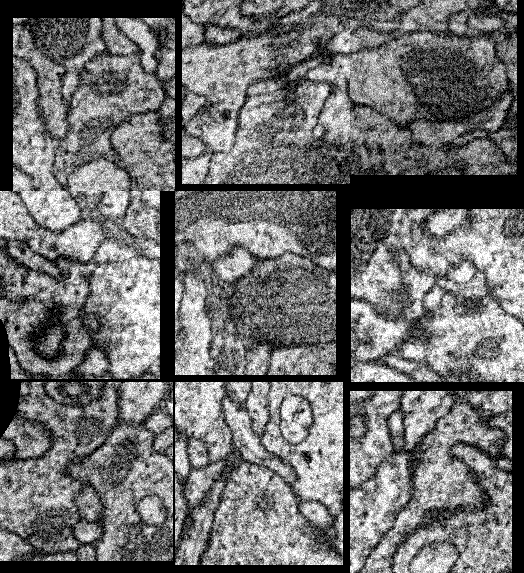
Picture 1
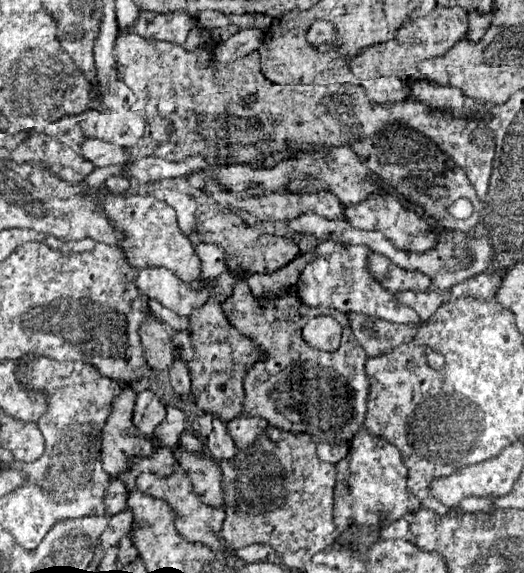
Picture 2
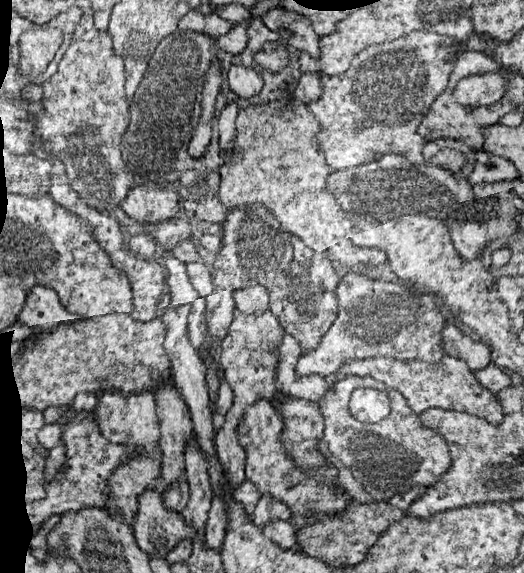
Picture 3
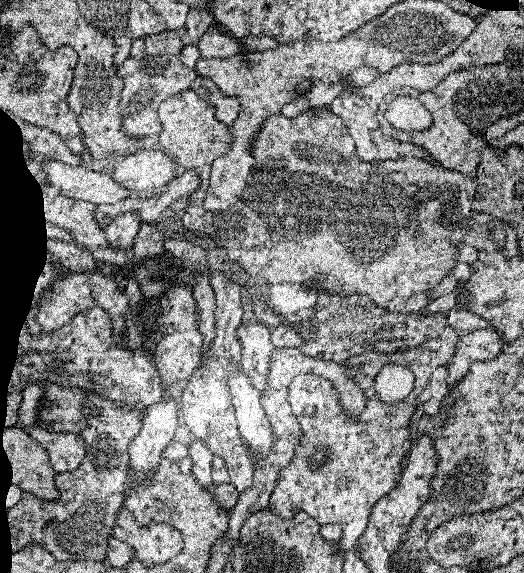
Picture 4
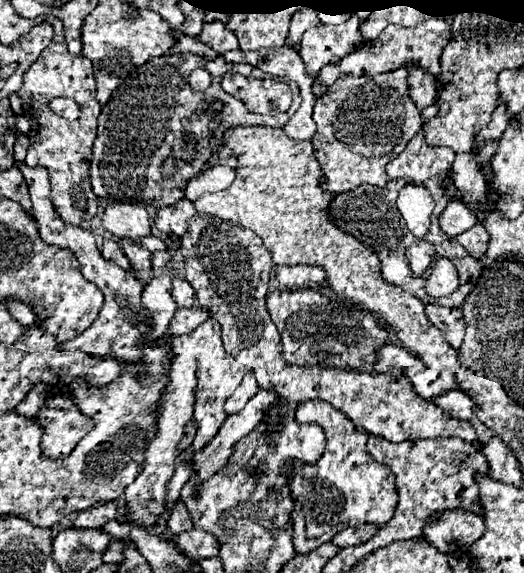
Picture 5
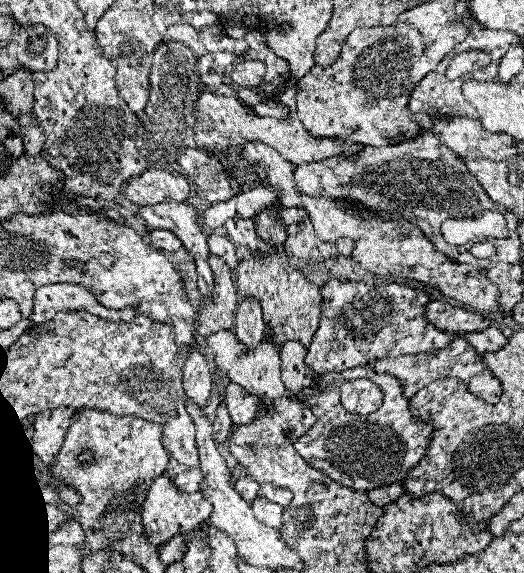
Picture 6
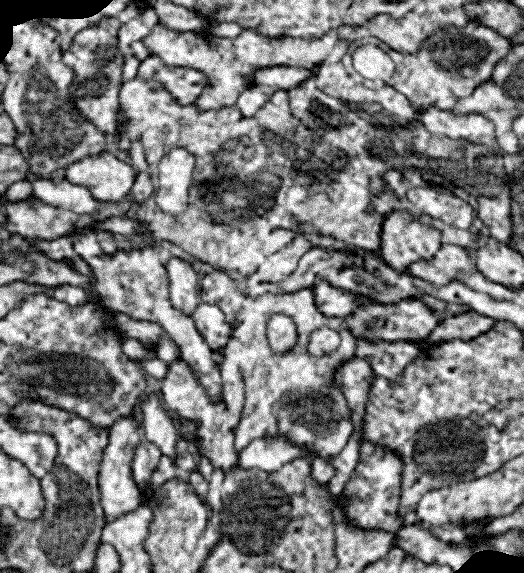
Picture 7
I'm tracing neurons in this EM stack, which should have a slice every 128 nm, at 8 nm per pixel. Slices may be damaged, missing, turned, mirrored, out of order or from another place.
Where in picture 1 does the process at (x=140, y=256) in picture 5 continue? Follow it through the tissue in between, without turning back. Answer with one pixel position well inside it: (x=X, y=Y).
(x=193, y=407)

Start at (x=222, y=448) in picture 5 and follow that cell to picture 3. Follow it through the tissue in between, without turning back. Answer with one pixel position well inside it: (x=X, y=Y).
(x=392, y=322)

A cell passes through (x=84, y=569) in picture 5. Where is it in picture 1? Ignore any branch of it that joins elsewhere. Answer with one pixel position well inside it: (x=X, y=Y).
(x=140, y=393)

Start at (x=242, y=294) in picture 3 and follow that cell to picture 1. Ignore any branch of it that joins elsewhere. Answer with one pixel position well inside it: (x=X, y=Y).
(x=229, y=354)

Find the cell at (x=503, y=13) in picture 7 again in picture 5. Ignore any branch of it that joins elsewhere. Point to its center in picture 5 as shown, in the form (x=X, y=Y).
(x=519, y=88)

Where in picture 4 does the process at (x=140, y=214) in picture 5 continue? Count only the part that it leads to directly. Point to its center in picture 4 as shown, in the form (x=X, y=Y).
(x=142, y=170)

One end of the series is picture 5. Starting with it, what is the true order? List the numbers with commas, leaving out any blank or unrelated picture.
5, 3, 6, 2, 7, 4, 1

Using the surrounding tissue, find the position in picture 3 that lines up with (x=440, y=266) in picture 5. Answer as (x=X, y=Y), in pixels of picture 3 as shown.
(x=521, y=221)

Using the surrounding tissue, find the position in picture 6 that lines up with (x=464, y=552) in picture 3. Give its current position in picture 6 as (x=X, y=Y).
(x=447, y=540)

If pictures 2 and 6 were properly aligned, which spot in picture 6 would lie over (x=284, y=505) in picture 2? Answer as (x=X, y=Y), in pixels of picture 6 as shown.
(x=330, y=548)

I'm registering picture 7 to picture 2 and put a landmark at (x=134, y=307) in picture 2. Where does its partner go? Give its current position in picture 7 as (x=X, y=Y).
(x=131, y=365)

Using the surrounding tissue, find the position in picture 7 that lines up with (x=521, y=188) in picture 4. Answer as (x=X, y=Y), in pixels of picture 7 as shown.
(x=480, y=160)

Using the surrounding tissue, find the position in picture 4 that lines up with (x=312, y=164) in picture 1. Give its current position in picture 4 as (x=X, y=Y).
(x=352, y=186)

